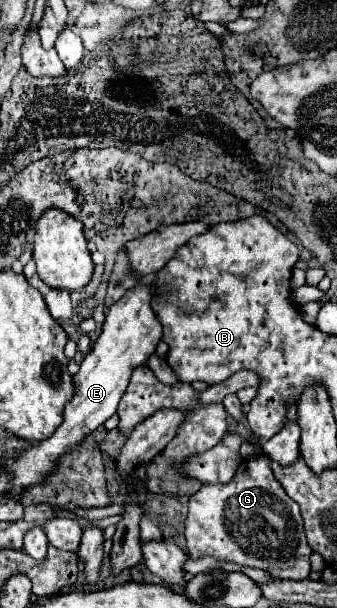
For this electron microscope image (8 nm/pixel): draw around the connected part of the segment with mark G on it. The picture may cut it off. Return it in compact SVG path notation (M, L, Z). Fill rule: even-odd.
M266 454L244 460L228 484L202 484L202 490L190 496L184 536L190 558L214 556L260 568L274 578L304 580L310 574L312 550L306 542L300 508L274 478Z

